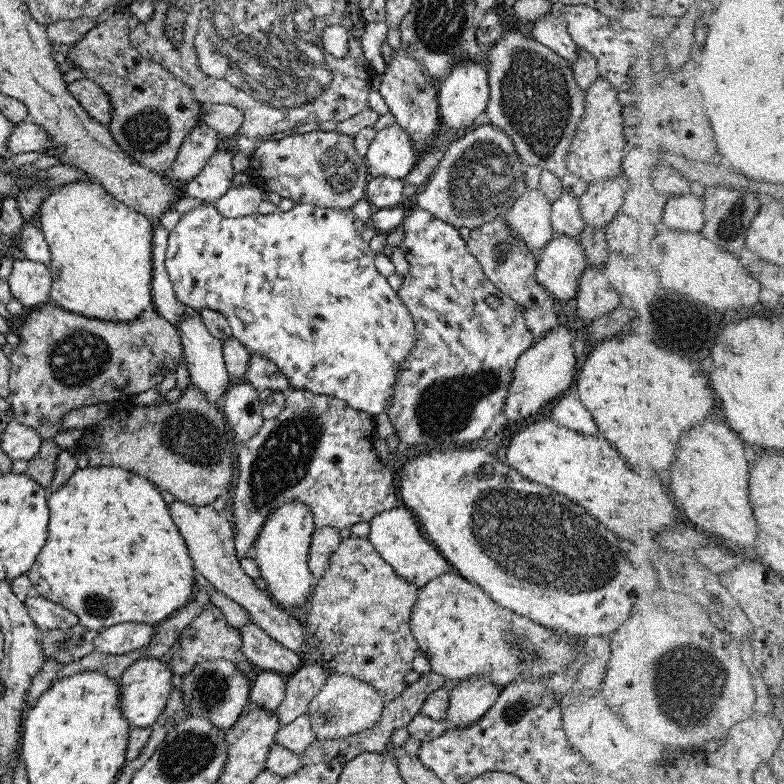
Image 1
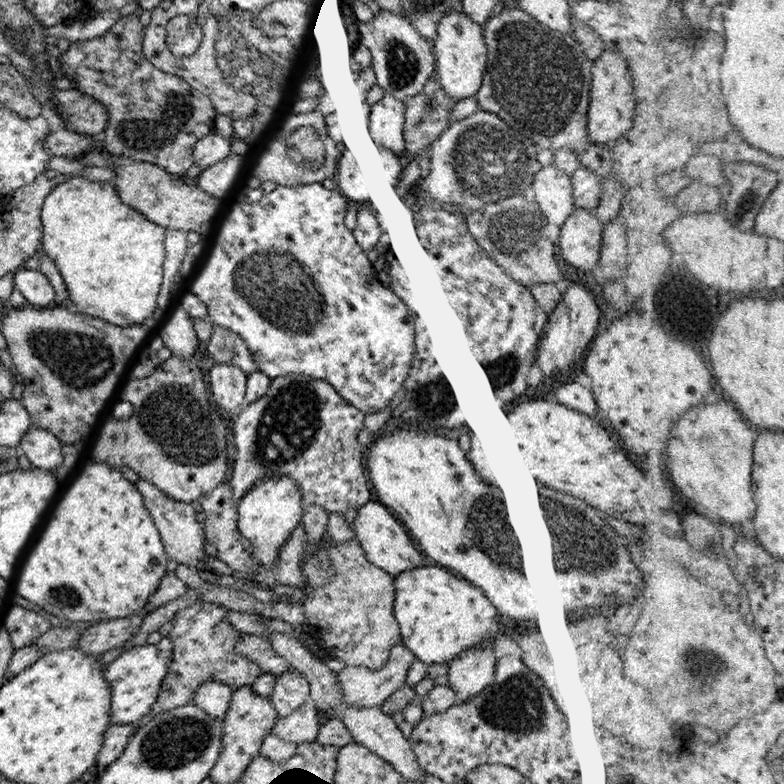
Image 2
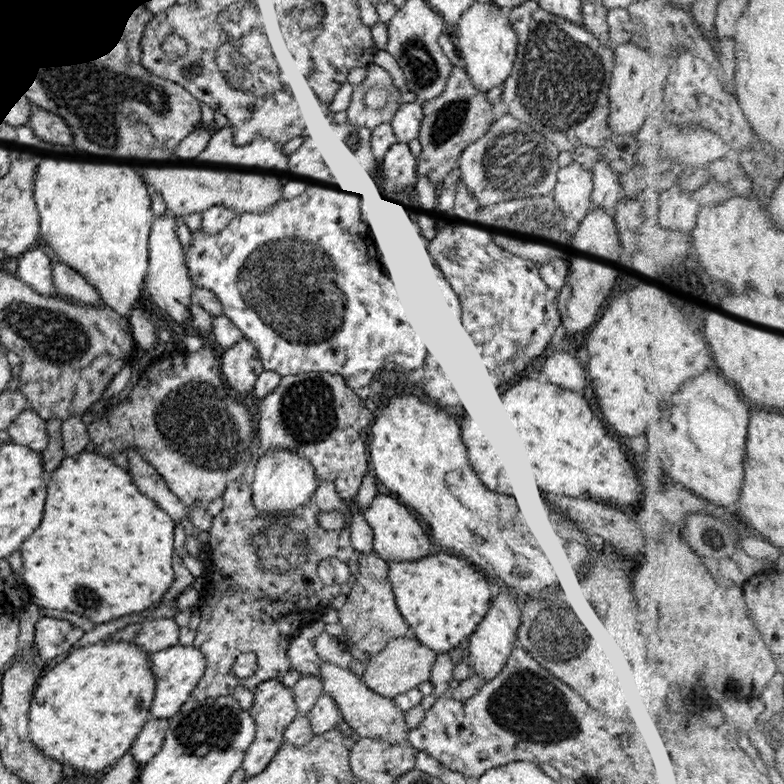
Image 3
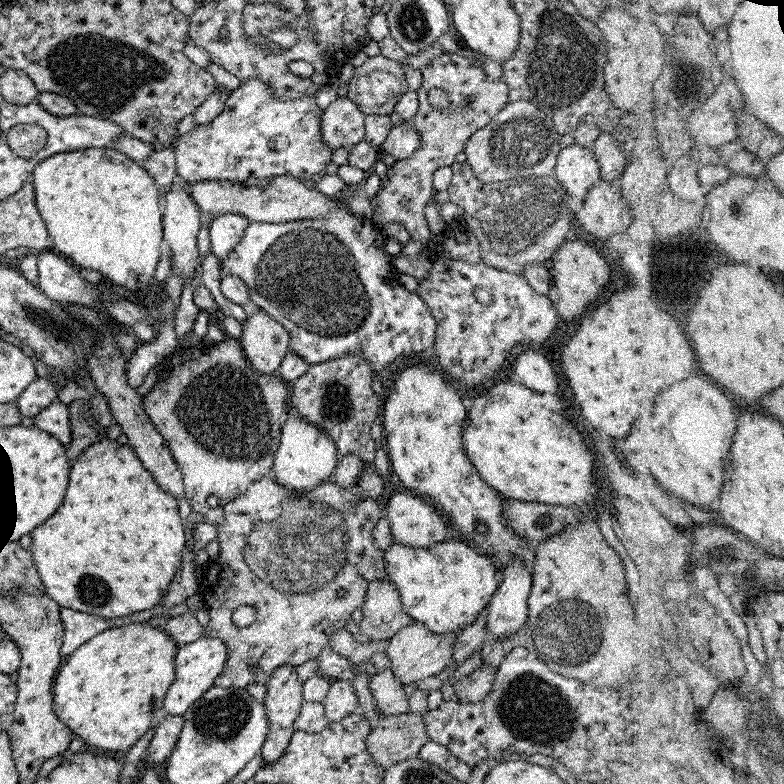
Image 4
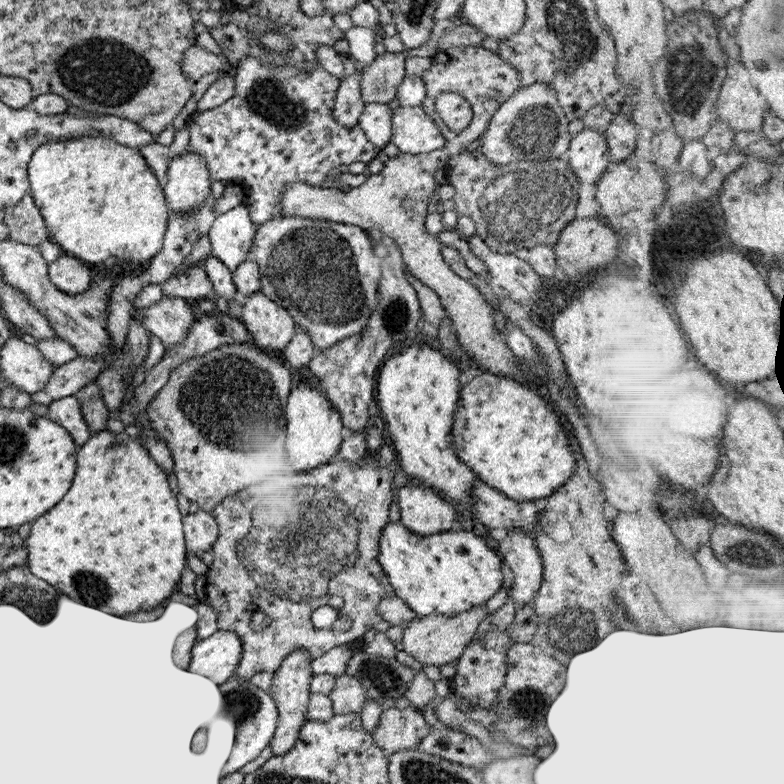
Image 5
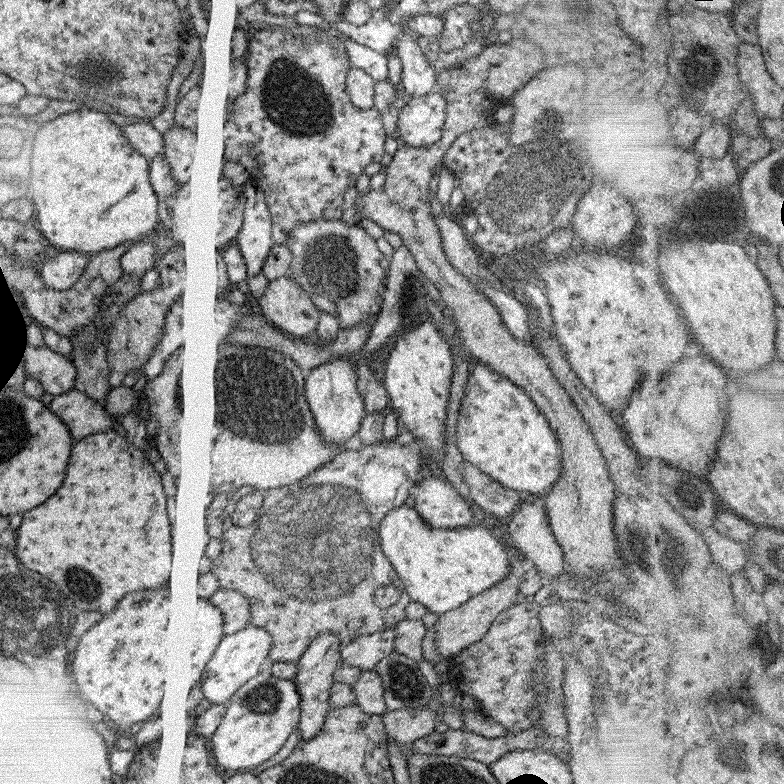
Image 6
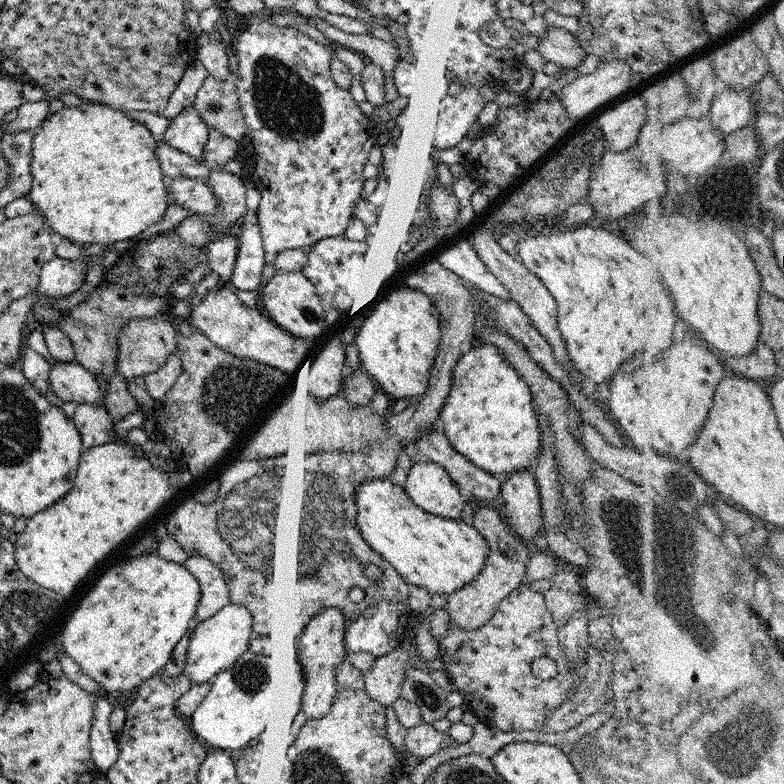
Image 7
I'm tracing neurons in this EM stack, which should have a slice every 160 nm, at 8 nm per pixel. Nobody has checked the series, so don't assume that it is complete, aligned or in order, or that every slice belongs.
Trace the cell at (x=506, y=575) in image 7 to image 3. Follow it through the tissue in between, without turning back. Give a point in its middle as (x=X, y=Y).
(x=404, y=664)

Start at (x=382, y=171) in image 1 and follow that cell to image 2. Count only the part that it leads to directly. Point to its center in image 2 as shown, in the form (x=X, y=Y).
(x=385, y=129)

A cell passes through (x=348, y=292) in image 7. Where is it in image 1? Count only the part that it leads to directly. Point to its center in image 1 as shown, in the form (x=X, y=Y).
(x=300, y=287)

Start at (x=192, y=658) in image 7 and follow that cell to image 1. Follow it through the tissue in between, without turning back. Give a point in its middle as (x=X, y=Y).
(x=145, y=686)

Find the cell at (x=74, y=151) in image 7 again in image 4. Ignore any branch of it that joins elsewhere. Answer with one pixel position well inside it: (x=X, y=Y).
(x=102, y=209)

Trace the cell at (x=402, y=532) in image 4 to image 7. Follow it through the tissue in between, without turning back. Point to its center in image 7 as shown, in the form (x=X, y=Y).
(x=428, y=486)

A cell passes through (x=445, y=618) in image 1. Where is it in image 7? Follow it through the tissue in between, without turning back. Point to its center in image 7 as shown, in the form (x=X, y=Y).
(x=428, y=552)

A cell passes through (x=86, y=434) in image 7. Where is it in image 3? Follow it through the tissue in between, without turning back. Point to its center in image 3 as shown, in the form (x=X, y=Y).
(x=27, y=428)

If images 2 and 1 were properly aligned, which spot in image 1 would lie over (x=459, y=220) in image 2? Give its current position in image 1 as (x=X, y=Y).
(x=459, y=229)

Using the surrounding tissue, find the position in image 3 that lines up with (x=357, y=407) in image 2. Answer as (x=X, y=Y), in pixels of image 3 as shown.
(x=362, y=407)

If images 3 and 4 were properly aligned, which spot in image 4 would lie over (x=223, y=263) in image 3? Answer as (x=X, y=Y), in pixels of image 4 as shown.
(x=237, y=264)

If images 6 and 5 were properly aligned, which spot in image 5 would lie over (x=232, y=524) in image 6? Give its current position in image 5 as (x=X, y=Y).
(x=218, y=523)

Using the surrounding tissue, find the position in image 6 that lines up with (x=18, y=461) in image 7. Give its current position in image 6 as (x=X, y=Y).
(x=16, y=451)

